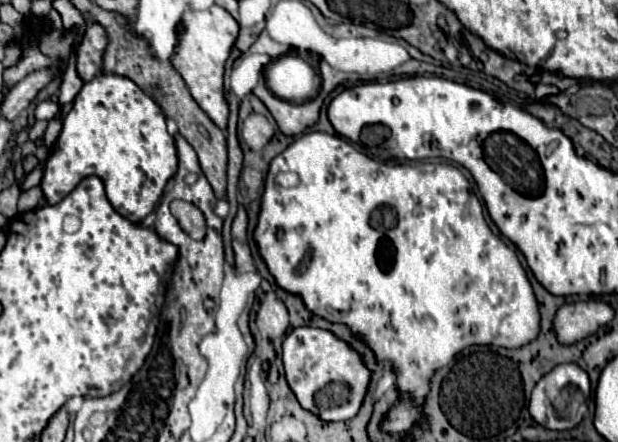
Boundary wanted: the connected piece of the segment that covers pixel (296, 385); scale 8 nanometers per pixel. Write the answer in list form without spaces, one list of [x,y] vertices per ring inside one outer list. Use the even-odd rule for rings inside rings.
[[[296,327],[284,339],[282,349],[288,385],[304,409],[316,413],[324,421],[346,421],[360,411],[372,371],[354,347],[338,339],[332,331],[318,327]]]

